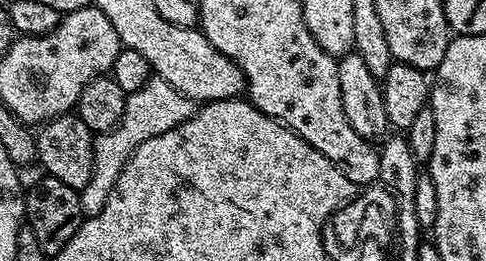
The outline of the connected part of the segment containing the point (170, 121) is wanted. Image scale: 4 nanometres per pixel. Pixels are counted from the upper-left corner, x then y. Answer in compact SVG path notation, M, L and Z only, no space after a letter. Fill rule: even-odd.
M150 78L146 80L141 88L128 93L125 98L125 113L121 121L110 132L102 132L94 139L91 182L87 182L87 186L83 189L84 215L94 216L95 214L99 214L99 210L103 210L103 206L107 202L107 194L111 194L115 182L119 182L119 174L123 174L123 166L127 166L131 154L135 154L135 150L139 146L143 146L143 142L147 142L147 138L155 138L155 134L163 134L167 130L179 126L187 118L191 118L194 111L194 100L187 98L183 94L179 94L179 90L175 90L175 86L171 86L171 82L160 78Z

